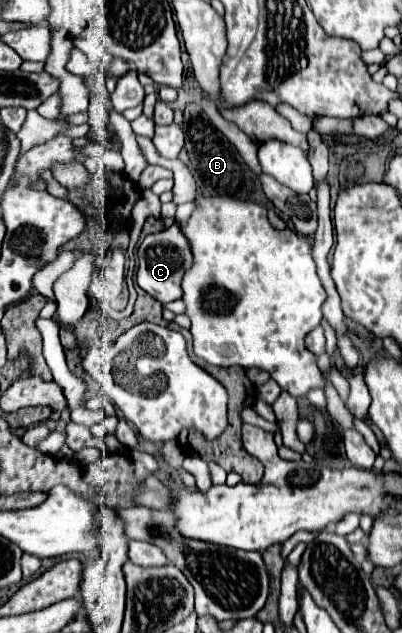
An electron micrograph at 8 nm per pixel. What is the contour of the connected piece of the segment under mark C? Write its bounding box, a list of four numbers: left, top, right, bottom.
[137,221,193,305]

